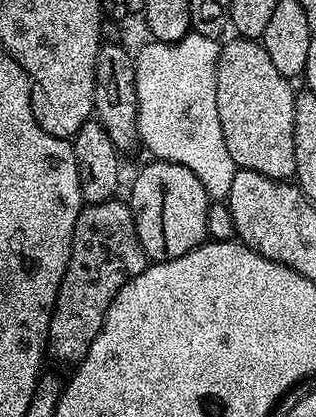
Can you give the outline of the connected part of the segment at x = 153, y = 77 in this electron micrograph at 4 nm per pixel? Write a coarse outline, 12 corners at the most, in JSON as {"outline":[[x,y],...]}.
{"outline":[[188,32],[134,55],[139,142],[225,200],[221,46]]}

